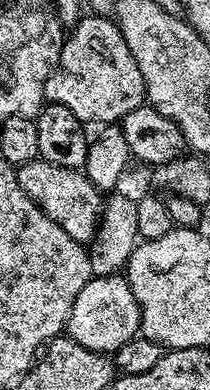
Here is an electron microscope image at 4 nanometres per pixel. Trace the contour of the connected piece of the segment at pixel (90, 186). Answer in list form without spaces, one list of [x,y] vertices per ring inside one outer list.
[[[39,158],[19,165],[16,171],[21,189],[74,241],[85,244],[93,241],[103,211],[104,200],[101,191],[81,169],[56,166],[55,163]]]

